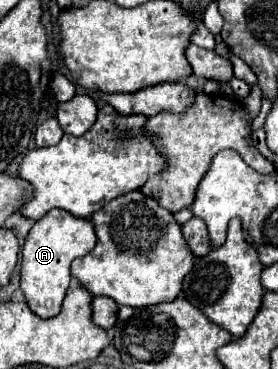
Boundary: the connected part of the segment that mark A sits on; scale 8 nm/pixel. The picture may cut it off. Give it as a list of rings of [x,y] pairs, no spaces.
[[[52,210],[48,216],[34,222],[26,244],[22,248],[22,268],[20,268],[20,288],[26,296],[26,304],[40,318],[54,318],[60,312],[62,300],[70,286],[70,264],[74,258],[84,256],[94,248],[96,236],[92,222],[86,218],[76,218],[64,210]]]

